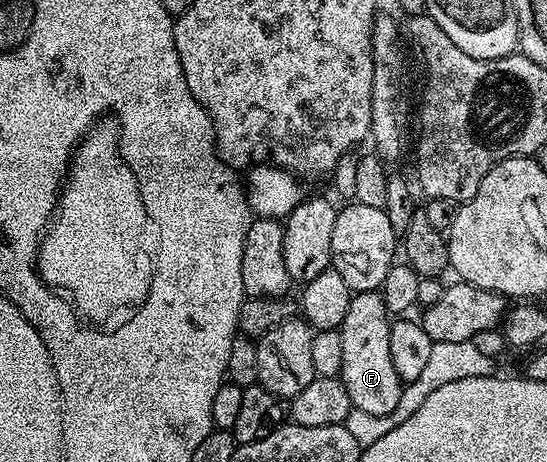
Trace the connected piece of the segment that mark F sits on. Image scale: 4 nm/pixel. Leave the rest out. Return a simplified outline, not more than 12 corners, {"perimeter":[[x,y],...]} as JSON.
{"perimeter":[[379,291],[353,294],[339,379],[355,410],[385,415],[402,384]]}

